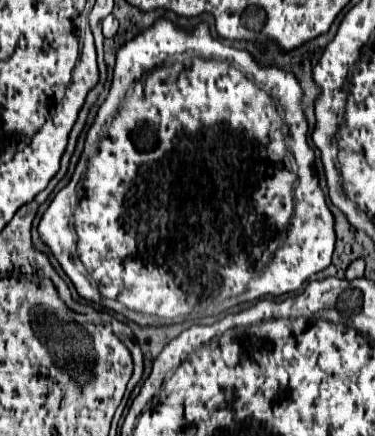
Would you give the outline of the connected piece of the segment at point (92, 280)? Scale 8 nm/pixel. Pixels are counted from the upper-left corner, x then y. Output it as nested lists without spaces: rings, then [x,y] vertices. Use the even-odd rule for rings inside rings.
[[[160,19],[160,21],[156,21],[156,23],[154,23],[154,25],[152,25],[152,27],[150,27],[150,29],[146,29],[146,31],[142,31],[142,33],[140,33],[140,35],[138,35],[138,37],[136,37],[136,39],[132,39],[132,41],[128,41],[128,43],[126,43],[126,45],[122,45],[122,47],[120,47],[120,49],[118,49],[118,53],[116,53],[116,67],[114,67],[114,81],[112,81],[112,87],[110,87],[110,93],[108,93],[108,97],[106,97],[106,101],[104,101],[104,103],[102,103],[102,104],[101,104],[101,106],[100,106],[100,107],[99,107],[99,110],[98,110],[98,113],[97,113],[97,115],[96,115],[96,118],[95,118],[95,120],[94,120],[94,122],[93,122],[93,123],[92,123],[92,126],[91,126],[91,127],[90,127],[90,128],[89,128],[89,130],[88,130],[88,132],[87,132],[87,135],[86,135],[86,140],[85,140],[85,144],[84,144],[84,150],[83,150],[83,152],[82,152],[82,154],[81,154],[81,157],[80,157],[80,159],[79,159],[79,161],[78,161],[78,163],[77,163],[77,165],[76,165],[76,168],[75,168],[75,171],[74,171],[74,173],[73,173],[73,175],[72,175],[72,178],[71,178],[71,180],[70,180],[70,182],[69,182],[69,183],[68,183],[68,185],[67,185],[67,186],[66,186],[66,187],[64,187],[64,188],[63,188],[63,189],[62,189],[62,190],[60,190],[60,191],[59,191],[59,192],[58,192],[58,194],[57,194],[57,195],[56,195],[56,196],[55,196],[55,198],[54,198],[54,201],[52,201],[52,205],[50,205],[50,207],[48,207],[48,209],[46,209],[46,213],[44,213],[44,217],[42,217],[42,219],[40,219],[40,225],[38,225],[38,231],[40,231],[40,235],[42,235],[42,239],[44,239],[44,243],[46,243],[46,245],[48,245],[48,247],[50,247],[50,249],[52,249],[52,253],[54,253],[54,257],[56,257],[56,259],[58,259],[58,261],[60,261],[60,265],[62,265],[62,269],[64,269],[64,271],[66,271],[66,275],[68,275],[68,277],[70,277],[70,279],[72,279],[72,283],[74,283],[74,287],[76,287],[76,291],[78,291],[78,295],[82,295],[82,297],[86,297],[86,299],[88,299],[88,301],[92,301],[92,302],[94,302],[94,303],[96,303],[96,305],[99,305],[99,304],[101,304],[101,301],[103,301],[103,300],[104,300],[104,299],[105,299],[105,298],[104,298],[104,297],[108,297],[108,300],[109,300],[109,299],[116,299],[116,301],[120,301],[120,303],[124,303],[124,305],[126,305],[126,307],[128,307],[128,309],[136,309],[136,311],[142,311],[142,313],[150,313],[150,315],[148,315],[148,317],[150,317],[150,321],[152,321],[152,323],[154,323],[154,325],[170,325],[170,324],[173,324],[173,323],[178,323],[178,321],[179,321],[179,323],[183,323],[183,322],[184,322],[184,321],[186,321],[186,320],[193,320],[193,319],[195,319],[195,318],[203,318],[203,317],[206,317],[206,316],[215,316],[215,315],[216,315],[216,313],[222,313],[222,305],[224,305],[224,303],[228,303],[228,299],[230,299],[230,297],[238,297],[238,295],[244,295],[244,301],[252,301],[252,299],[260,299],[260,297],[266,297],[266,295],[272,295],[272,297],[280,297],[280,295],[284,295],[284,293],[292,293],[292,291],[298,291],[298,289],[300,289],[300,287],[302,287],[302,283],[304,283],[304,281],[306,281],[306,279],[308,279],[308,277],[312,277],[312,275],[314,275],[314,273],[318,273],[318,271],[322,271],[322,269],[326,269],[326,267],[328,267],[328,265],[330,265],[330,261],[332,261],[332,253],[334,253],[334,243],[336,243],[336,233],[334,233],[334,217],[332,217],[332,213],[330,213],[330,209],[328,209],[328,205],[326,205],[326,199],[324,199],[324,193],[322,193],[322,189],[320,189],[320,187],[318,187],[318,179],[316,179],[316,177],[314,177],[314,151],[312,151],[312,149],[310,149],[310,147],[308,147],[308,141],[306,141],[306,133],[308,133],[308,125],[306,125],[306,119],[304,119],[304,113],[302,113],[302,107],[300,107],[300,99],[302,99],[302,89],[300,89],[300,85],[298,85],[298,79],[296,79],[296,77],[294,77],[294,75],[292,75],[292,73],[286,73],[286,71],[282,71],[282,69],[276,69],[276,67],[260,67],[260,65],[258,65],[258,63],[256,63],[256,61],[254,61],[254,59],[252,59],[252,57],[250,57],[250,55],[248,55],[248,53],[246,53],[246,51],[238,51],[238,49],[232,49],[232,47],[226,47],[226,45],[222,45],[222,43],[220,43],[220,41],[216,41],[216,39],[212,39],[212,35],[210,35],[210,31],[208,31],[208,25],[204,25],[204,23],[200,23],[200,25],[198,25],[198,27],[196,27],[196,31],[192,31],[192,33],[188,33],[188,31],[184,31],[184,29],[178,29],[178,27],[176,27],[176,25],[172,25],[172,23],[170,23],[170,21],[166,21],[166,19]],[[280,115],[282,115],[282,119],[286,119],[286,131],[290,131],[290,139],[286,139],[286,143],[288,143],[288,145],[286,145],[286,143],[284,143],[284,135],[282,135],[282,131],[280,131],[280,123],[282,123],[282,121],[280,121]],[[108,117],[110,117],[110,119],[112,119],[112,117],[114,117],[114,121],[112,121],[112,125],[110,125],[110,127],[108,127],[108,131],[106,131],[106,137],[102,137],[102,131],[103,131],[103,127],[104,127],[104,125],[105,125],[105,124],[106,124],[106,123],[105,123],[105,119],[108,119]],[[286,149],[290,149],[290,151],[292,151],[292,155],[294,155],[294,161],[296,161],[296,171],[294,171],[294,173],[292,173],[292,171],[290,171],[290,169],[288,169],[288,165],[290,165],[290,161],[288,161],[288,157],[286,157]]]

